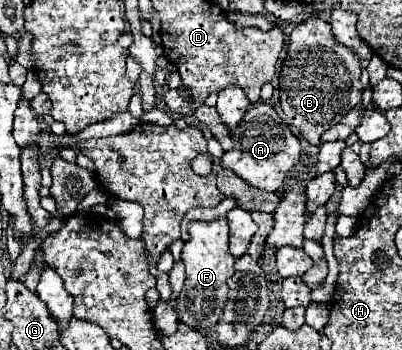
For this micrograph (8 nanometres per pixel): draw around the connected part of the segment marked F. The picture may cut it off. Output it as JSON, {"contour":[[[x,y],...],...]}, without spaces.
{"contour":[[[218,218],[214,222],[190,222],[190,240],[182,248],[182,262],[186,266],[186,282],[176,298],[180,322],[204,332],[210,330],[222,316],[228,300],[228,278],[234,274],[234,258],[228,252],[228,222]]]}

